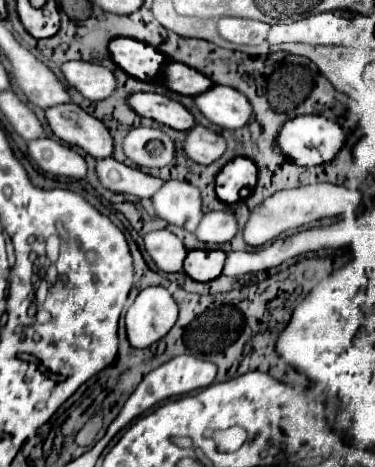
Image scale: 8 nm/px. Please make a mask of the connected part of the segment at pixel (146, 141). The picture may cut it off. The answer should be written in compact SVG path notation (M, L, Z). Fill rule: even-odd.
M135 127L123 139L125 155L139 167L165 167L171 163L175 145L161 131L151 127Z

